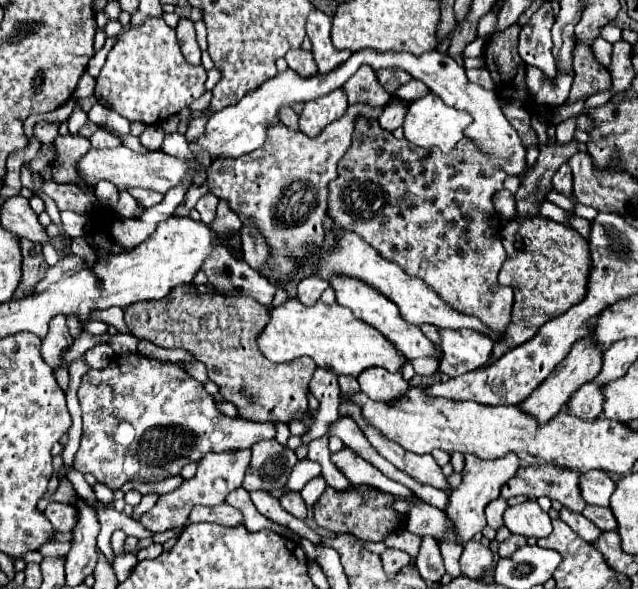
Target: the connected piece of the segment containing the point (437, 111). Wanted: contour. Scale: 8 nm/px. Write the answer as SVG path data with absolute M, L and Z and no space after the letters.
M430 92L424 98L410 104L402 130L404 130L404 138L416 146L422 146L422 148L438 146L442 152L450 152L464 138L464 130L468 126L470 126L470 114L468 112L444 106L442 100L438 100L438 96L434 96Z

